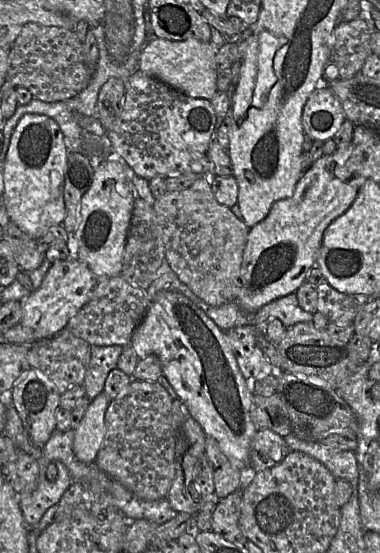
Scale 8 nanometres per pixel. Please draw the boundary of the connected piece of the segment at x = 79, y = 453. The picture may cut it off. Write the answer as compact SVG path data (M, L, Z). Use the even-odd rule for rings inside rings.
M105 393L98 394L74 430L73 452L82 463L90 464L96 460L105 436L105 412L109 403Z

